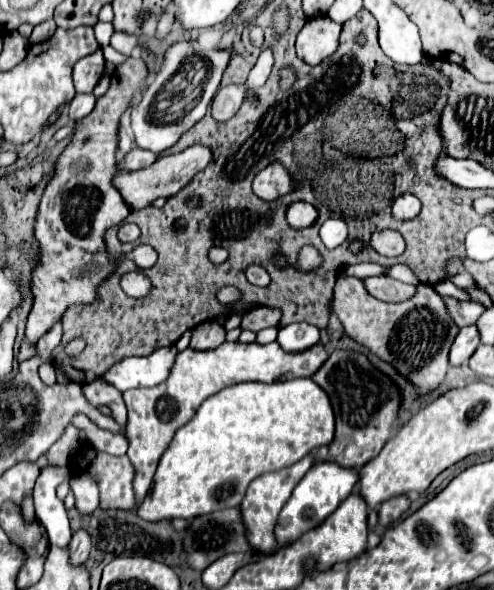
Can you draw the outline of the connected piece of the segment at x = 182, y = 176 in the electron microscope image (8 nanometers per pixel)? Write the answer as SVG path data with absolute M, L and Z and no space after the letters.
M192 145L192 147L188 147L188 149L184 149L184 151L176 153L176 155L166 155L166 157L156 159L156 163L152 163L146 169L132 171L132 173L120 173L120 175L116 175L116 179L114 179L112 185L120 191L120 195L124 197L124 201L128 201L128 205L132 209L142 209L142 207L150 205L158 197L166 197L168 199L168 197L176 195L210 161L212 161L212 151L208 147L204 147L204 145Z

